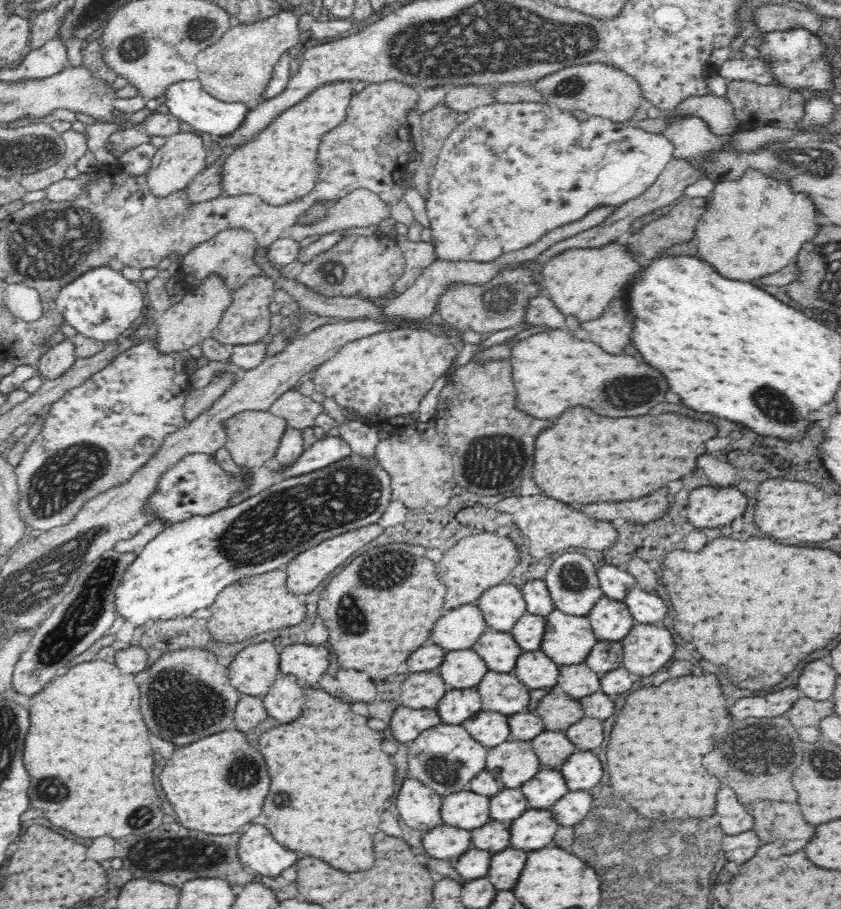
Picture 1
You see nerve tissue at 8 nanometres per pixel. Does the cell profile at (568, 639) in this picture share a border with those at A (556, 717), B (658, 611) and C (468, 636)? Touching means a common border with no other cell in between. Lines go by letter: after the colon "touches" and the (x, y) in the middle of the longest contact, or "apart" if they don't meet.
A: apart
B: apart
C: apart

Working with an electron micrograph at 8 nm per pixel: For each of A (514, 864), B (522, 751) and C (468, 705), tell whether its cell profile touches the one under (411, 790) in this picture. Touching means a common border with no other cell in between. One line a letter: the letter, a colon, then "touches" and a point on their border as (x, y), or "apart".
A: apart
B: apart
C: apart

